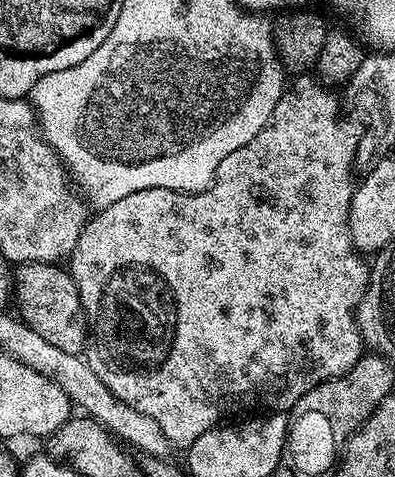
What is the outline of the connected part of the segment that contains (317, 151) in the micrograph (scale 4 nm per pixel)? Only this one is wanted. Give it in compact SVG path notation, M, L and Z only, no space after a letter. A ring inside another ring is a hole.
M299 74L292 80L295 81L284 87L277 106L273 106L273 114L261 134L241 146L241 150L233 150L229 158L221 158L215 179L203 192L146 188L125 194L121 202L98 209L88 219L69 257L69 271L76 282L82 315L89 329L91 368L116 398L153 418L172 446L197 442L205 430L216 427L220 423L219 408L223 408L227 400L239 400L239 392L243 392L243 400L271 400L271 404L288 404L294 409L291 400L298 402L295 396L301 399L299 392L303 394L303 388L299 388L299 384L303 384L303 380L295 376L295 368L271 368L271 360L307 360L307 389L313 390L318 384L346 374L365 352L363 334L355 323L355 311L367 289L371 270L351 237L351 199L357 187L351 168L356 167L359 136L351 129L350 122L343 120L339 100L323 80L311 74ZM247 360L267 360L267 364L247 368Z

